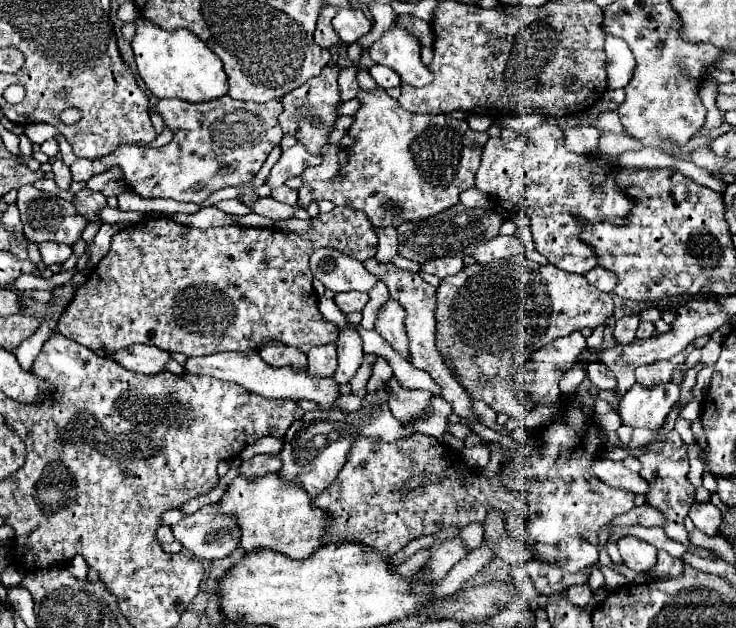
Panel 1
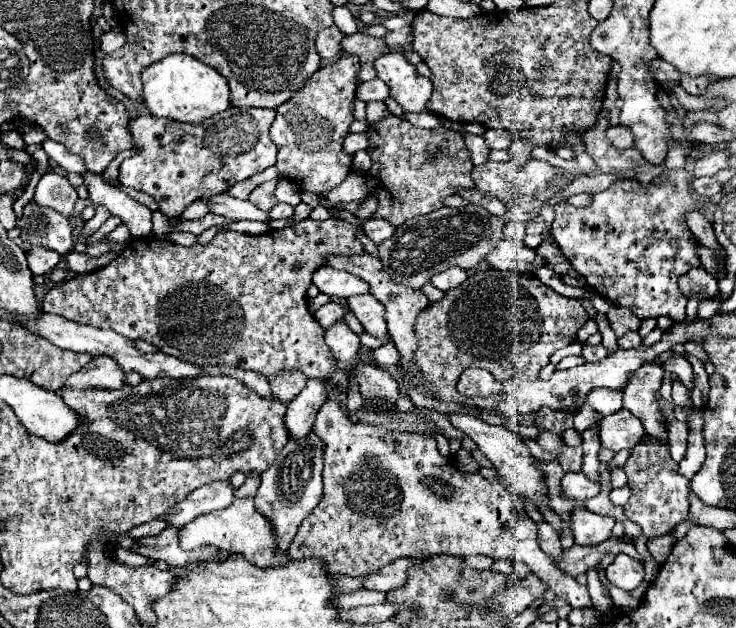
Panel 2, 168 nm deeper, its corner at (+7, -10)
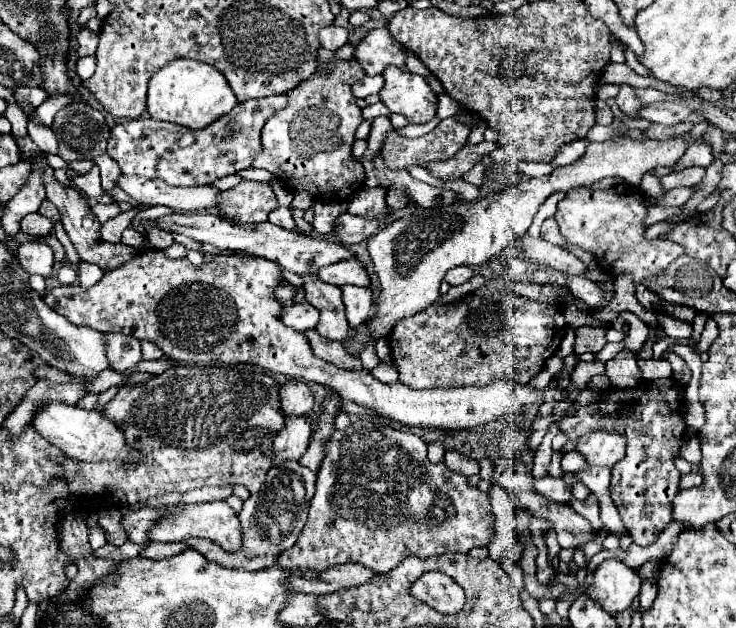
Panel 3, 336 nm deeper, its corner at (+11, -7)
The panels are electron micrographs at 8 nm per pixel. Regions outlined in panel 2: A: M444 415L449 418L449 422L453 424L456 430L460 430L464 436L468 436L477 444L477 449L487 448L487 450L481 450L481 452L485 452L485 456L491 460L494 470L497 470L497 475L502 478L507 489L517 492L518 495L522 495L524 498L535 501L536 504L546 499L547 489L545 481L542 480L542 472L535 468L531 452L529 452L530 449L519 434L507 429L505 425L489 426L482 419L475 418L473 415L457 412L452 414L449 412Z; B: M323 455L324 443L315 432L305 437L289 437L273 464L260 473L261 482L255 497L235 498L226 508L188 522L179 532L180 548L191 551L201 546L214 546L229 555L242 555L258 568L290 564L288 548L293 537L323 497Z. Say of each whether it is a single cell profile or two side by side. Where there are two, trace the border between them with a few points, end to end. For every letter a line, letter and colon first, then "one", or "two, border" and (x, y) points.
A: one
B: two, border (254, 497), (254, 506), (269, 520), (277, 549), (287, 551)

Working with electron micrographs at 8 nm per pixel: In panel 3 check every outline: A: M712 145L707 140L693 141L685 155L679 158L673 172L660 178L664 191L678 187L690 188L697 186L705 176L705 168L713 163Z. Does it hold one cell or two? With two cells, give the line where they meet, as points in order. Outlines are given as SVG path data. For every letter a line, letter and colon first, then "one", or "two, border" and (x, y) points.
A: two, border (704, 168), (702, 166), (690, 166), (673, 172)

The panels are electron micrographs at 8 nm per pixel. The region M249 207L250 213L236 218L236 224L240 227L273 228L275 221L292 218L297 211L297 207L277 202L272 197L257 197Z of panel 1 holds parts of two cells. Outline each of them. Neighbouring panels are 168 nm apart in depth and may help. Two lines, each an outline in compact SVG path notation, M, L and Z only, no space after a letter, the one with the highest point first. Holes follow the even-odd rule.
M272 197L259 198L249 205L251 212L271 219L272 221L280 221L288 218L292 218L297 207L285 205L284 203L277 202Z
M250 211L246 216L237 217L236 224L240 227L273 228L275 221L265 218L264 216L259 216L259 214Z

